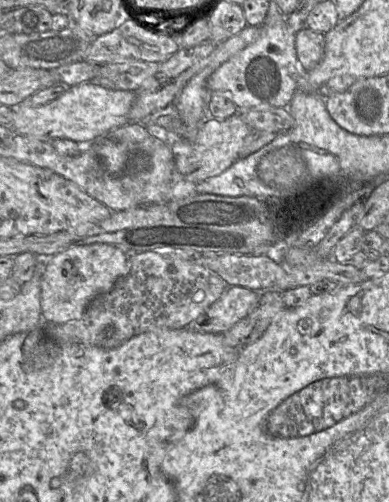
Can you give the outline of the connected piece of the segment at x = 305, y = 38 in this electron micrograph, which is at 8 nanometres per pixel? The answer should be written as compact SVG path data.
M304 27L295 35L298 61L306 71L314 69L322 60L325 48L323 33Z

